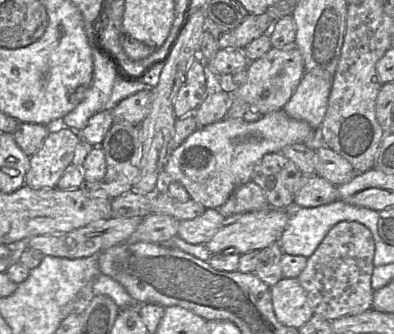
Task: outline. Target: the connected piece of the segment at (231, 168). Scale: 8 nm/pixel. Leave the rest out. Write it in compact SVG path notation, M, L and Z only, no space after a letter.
M283 109L266 113L256 121L226 117L207 126L199 127L171 151L164 166L164 176L167 180L181 183L190 198L207 209L218 209L237 187L252 180L254 166L264 155L278 153L285 146L295 143L319 144L318 132L307 122L291 118Z

